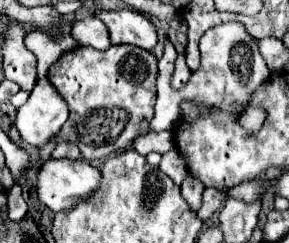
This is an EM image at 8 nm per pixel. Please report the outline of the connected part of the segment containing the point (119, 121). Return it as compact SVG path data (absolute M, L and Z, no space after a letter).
M112 45L106 51L74 47L62 53L48 69L48 81L68 103L70 117L60 129L60 135L40 147L40 163L44 163L62 141L76 143L86 161L98 161L110 153L132 147L138 135L148 133L148 123L154 117L156 71L156 57L132 45Z

